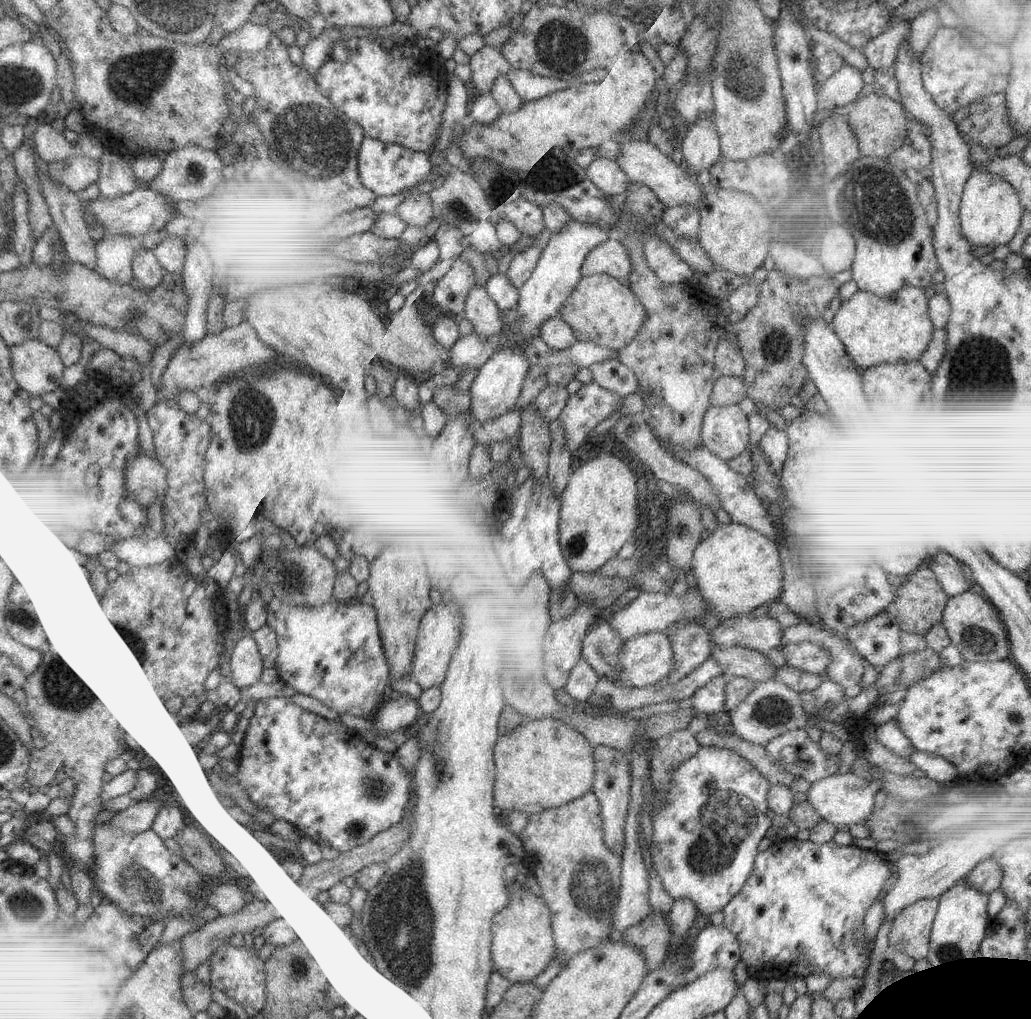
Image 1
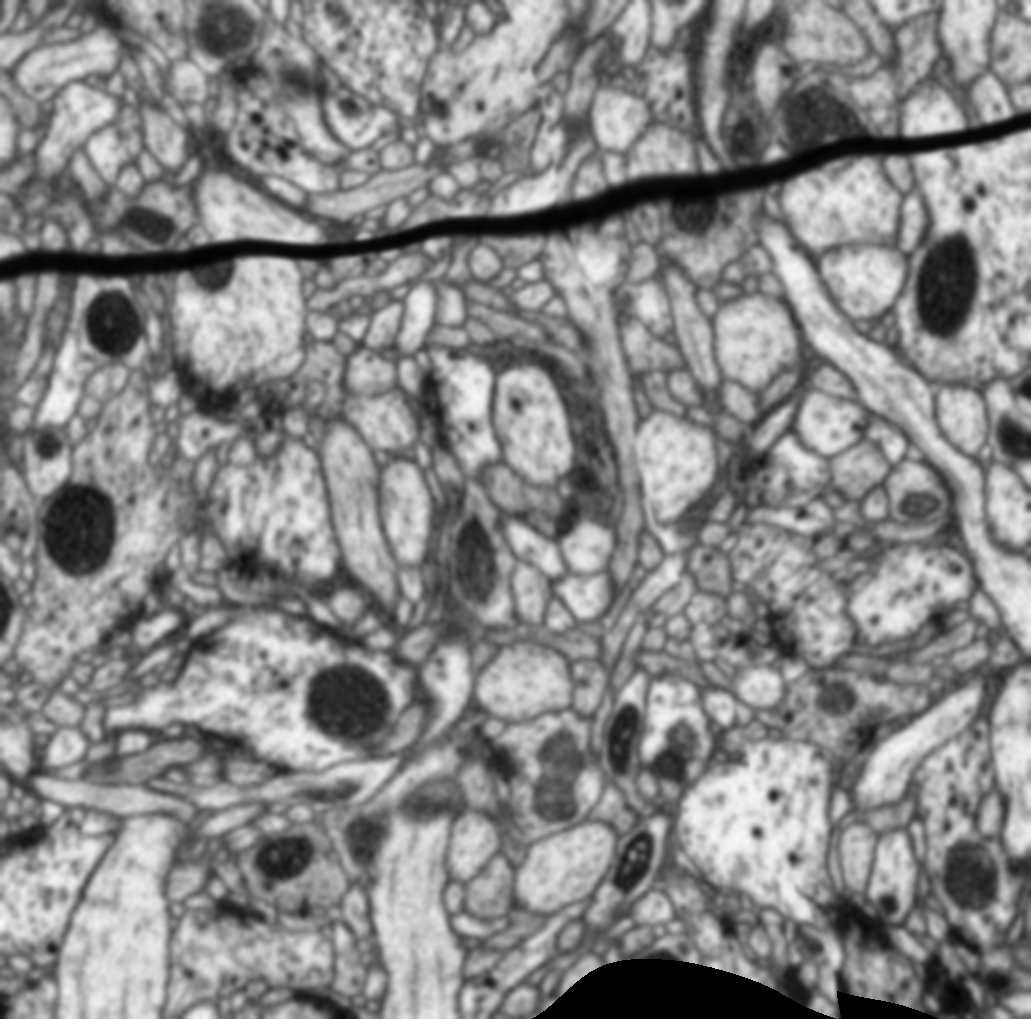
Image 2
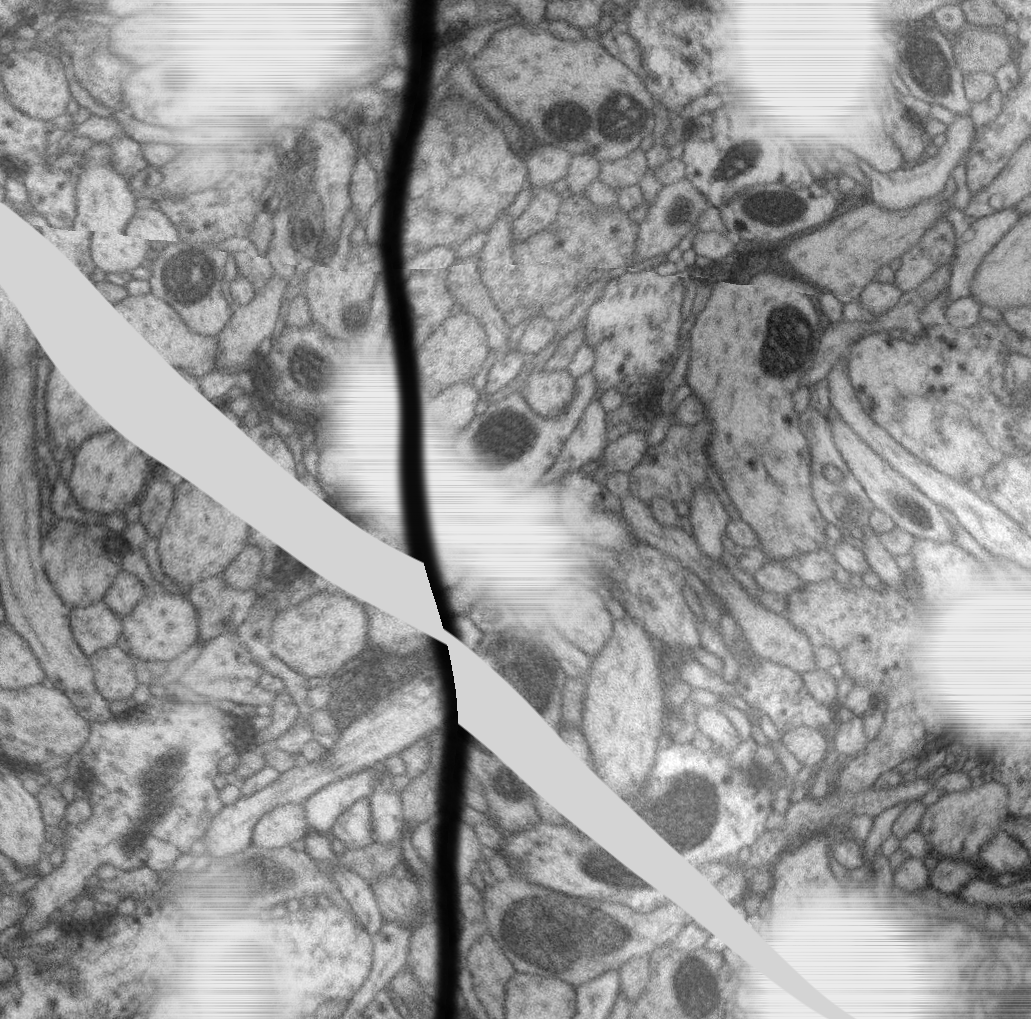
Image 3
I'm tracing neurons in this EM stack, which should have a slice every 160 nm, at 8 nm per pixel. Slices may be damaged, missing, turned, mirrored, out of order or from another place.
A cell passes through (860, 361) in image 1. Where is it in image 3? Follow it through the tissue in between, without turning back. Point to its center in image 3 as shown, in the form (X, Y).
(147, 332)

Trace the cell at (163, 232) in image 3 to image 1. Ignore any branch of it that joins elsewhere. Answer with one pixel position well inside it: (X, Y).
(989, 212)

